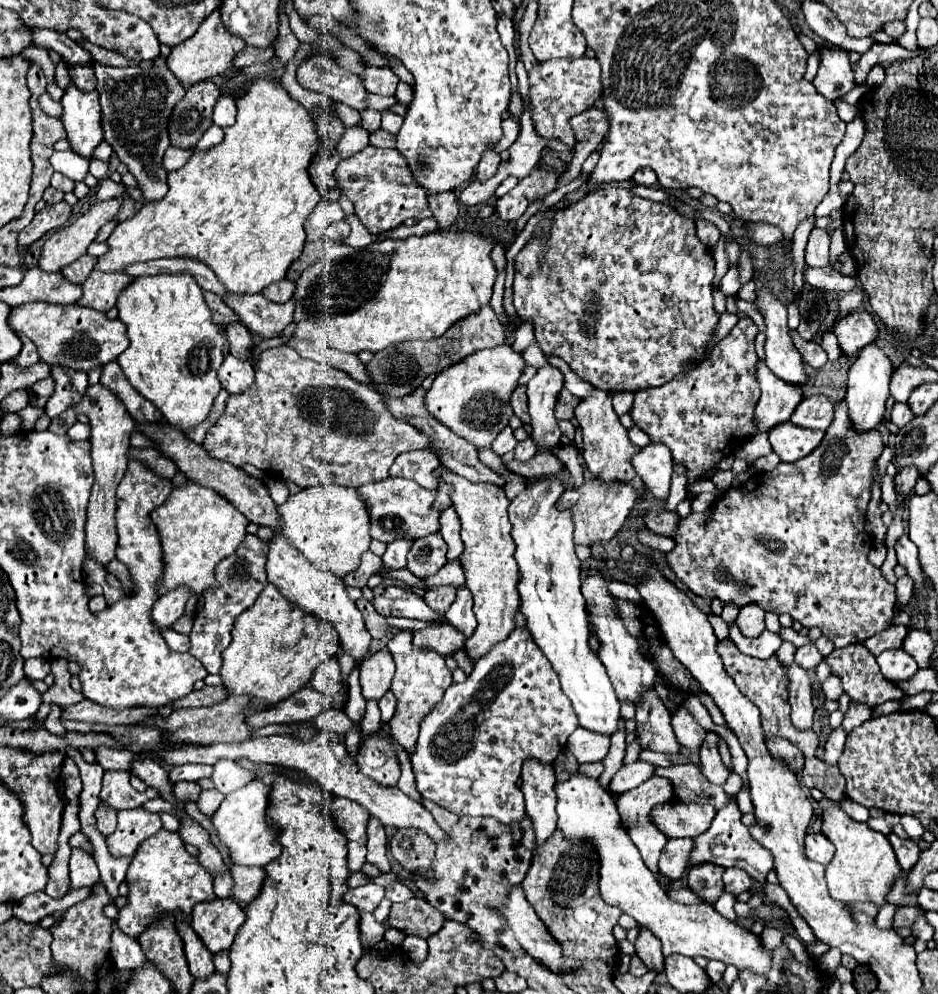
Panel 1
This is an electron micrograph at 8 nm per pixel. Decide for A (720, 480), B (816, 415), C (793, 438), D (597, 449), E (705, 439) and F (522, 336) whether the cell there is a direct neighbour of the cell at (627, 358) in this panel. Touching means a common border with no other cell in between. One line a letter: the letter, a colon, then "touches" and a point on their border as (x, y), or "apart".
A: apart
B: apart
C: apart
D: touches (603, 390)
E: touches (677, 374)
F: touches (532, 326)

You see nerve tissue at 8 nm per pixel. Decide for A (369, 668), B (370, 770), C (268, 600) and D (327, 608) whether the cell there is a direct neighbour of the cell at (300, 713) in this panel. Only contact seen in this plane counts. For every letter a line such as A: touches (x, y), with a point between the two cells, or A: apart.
A: apart
B: apart
C: touches (280, 701)
D: apart

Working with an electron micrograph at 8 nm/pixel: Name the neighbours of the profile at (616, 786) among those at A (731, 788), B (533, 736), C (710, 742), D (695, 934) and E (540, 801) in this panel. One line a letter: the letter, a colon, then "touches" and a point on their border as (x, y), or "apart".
A: apart
B: apart
C: apart
D: touches (611, 792)
E: apart

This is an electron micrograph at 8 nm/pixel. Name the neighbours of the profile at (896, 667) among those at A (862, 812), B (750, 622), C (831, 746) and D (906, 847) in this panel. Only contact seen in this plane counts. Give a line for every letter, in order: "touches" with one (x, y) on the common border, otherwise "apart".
A: apart
B: apart
C: apart
D: apart

